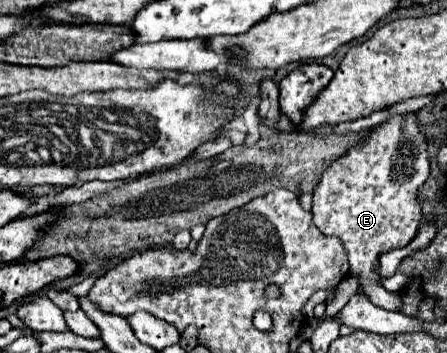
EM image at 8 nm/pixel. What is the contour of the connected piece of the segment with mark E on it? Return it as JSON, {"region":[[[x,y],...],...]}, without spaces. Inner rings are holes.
{"region":[[[403,114],[389,118],[387,122],[379,124],[369,140],[349,150],[337,164],[333,164],[321,176],[319,186],[313,192],[313,224],[327,236],[337,236],[343,242],[349,260],[349,274],[359,276],[361,290],[373,300],[373,304],[385,310],[397,310],[401,302],[395,298],[393,292],[387,292],[379,284],[379,256],[391,252],[395,248],[405,248],[417,234],[417,224],[421,220],[421,206],[417,204],[417,188],[429,176],[429,156],[425,136],[417,128],[413,114]]]}

